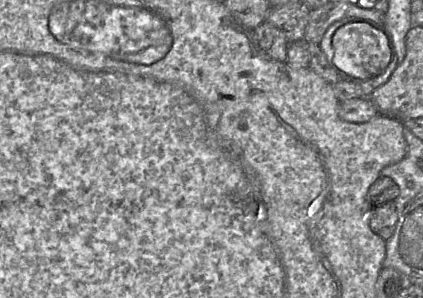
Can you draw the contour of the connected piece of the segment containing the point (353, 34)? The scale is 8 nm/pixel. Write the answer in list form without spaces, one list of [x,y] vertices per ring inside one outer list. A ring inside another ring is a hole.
[[[350,22],[333,35],[333,65],[346,74],[368,80],[384,72],[391,61],[391,49],[386,35],[366,22]]]

